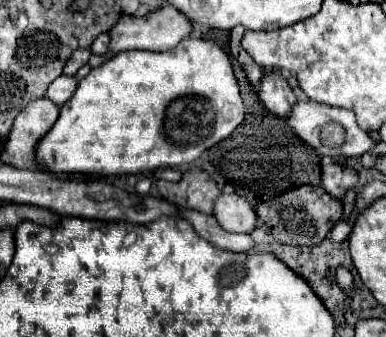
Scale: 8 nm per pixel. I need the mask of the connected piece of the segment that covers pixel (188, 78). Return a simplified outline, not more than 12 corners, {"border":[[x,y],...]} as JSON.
{"border":[[185,38],[77,84],[57,176],[185,164],[241,124],[229,56]]}

